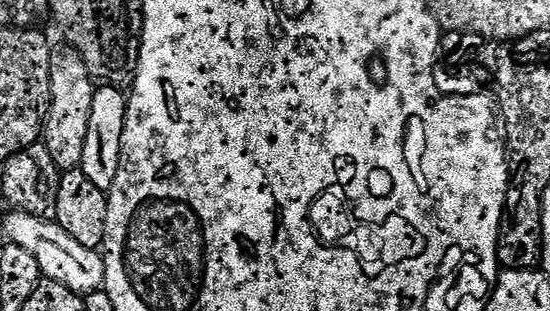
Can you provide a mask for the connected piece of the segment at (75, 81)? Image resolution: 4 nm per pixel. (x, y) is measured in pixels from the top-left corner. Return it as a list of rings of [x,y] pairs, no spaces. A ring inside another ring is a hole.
[[[68,44],[50,53],[51,96],[49,97],[49,115],[45,117],[43,131],[43,145],[51,156],[58,171],[68,172],[80,167],[83,160],[83,144],[87,144],[87,124],[91,124],[91,100],[95,83],[93,77],[87,72],[87,64],[75,52],[75,48]]]

